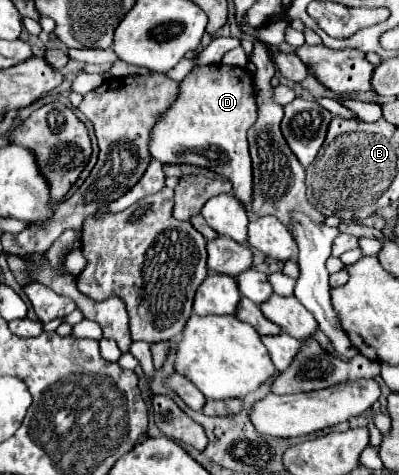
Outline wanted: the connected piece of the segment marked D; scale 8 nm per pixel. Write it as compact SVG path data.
M206 65L190 71L190 75L182 81L182 93L178 101L162 115L162 121L154 127L150 153L162 165L166 163L196 163L198 167L210 169L232 183L234 195L248 207L252 197L252 163L248 153L246 131L258 119L258 105L254 93L254 77L246 67L228 67L228 65Z

